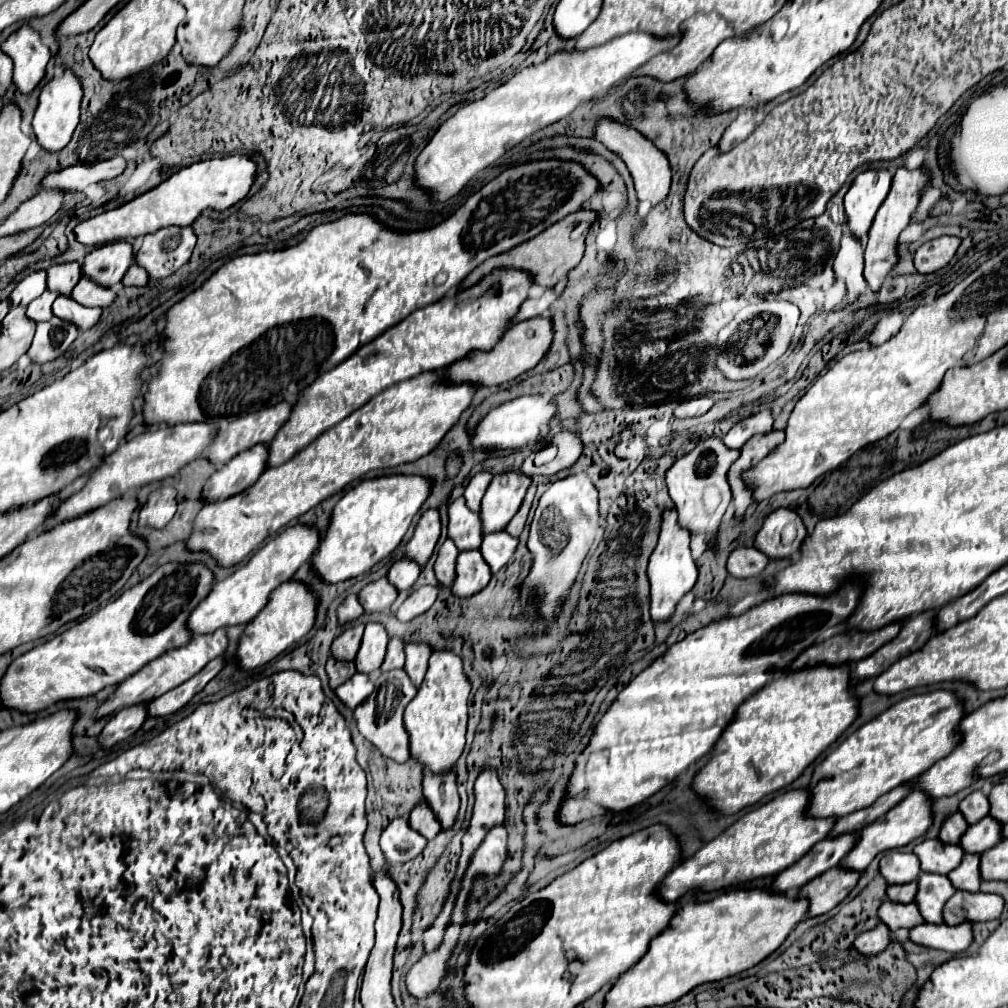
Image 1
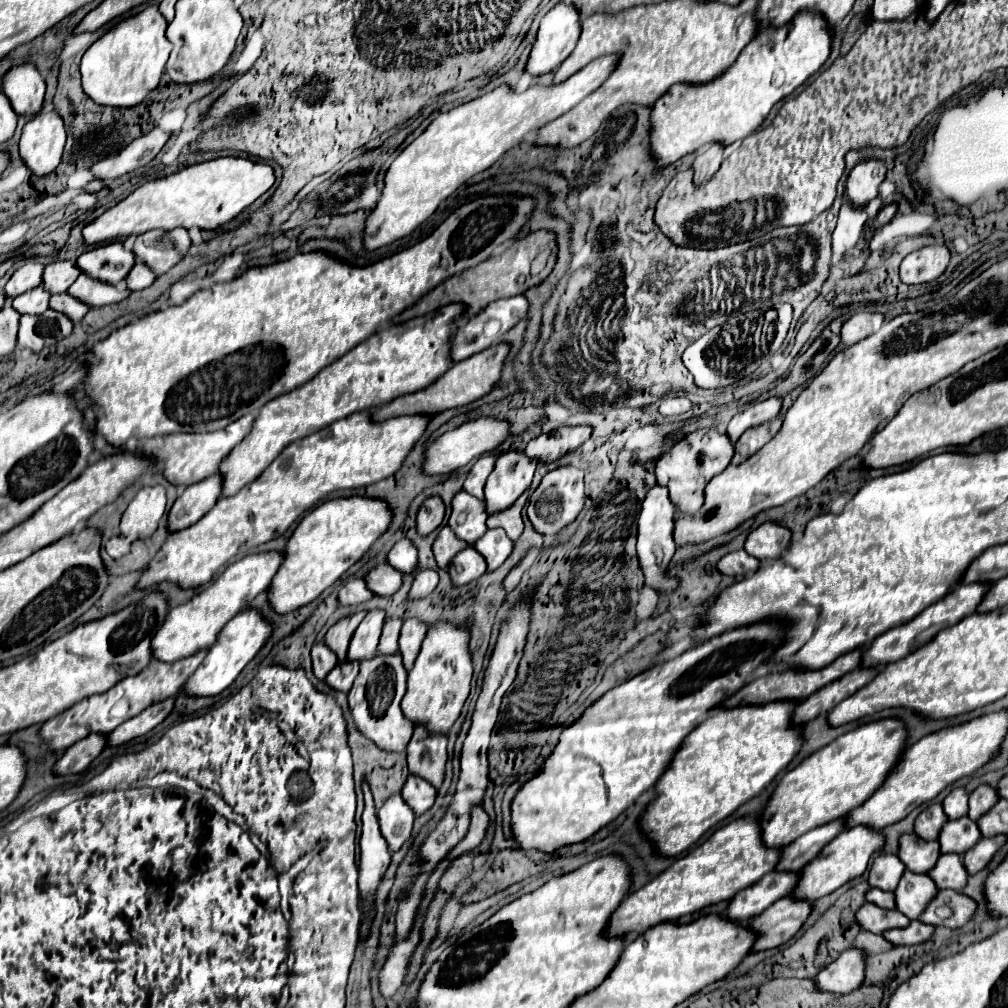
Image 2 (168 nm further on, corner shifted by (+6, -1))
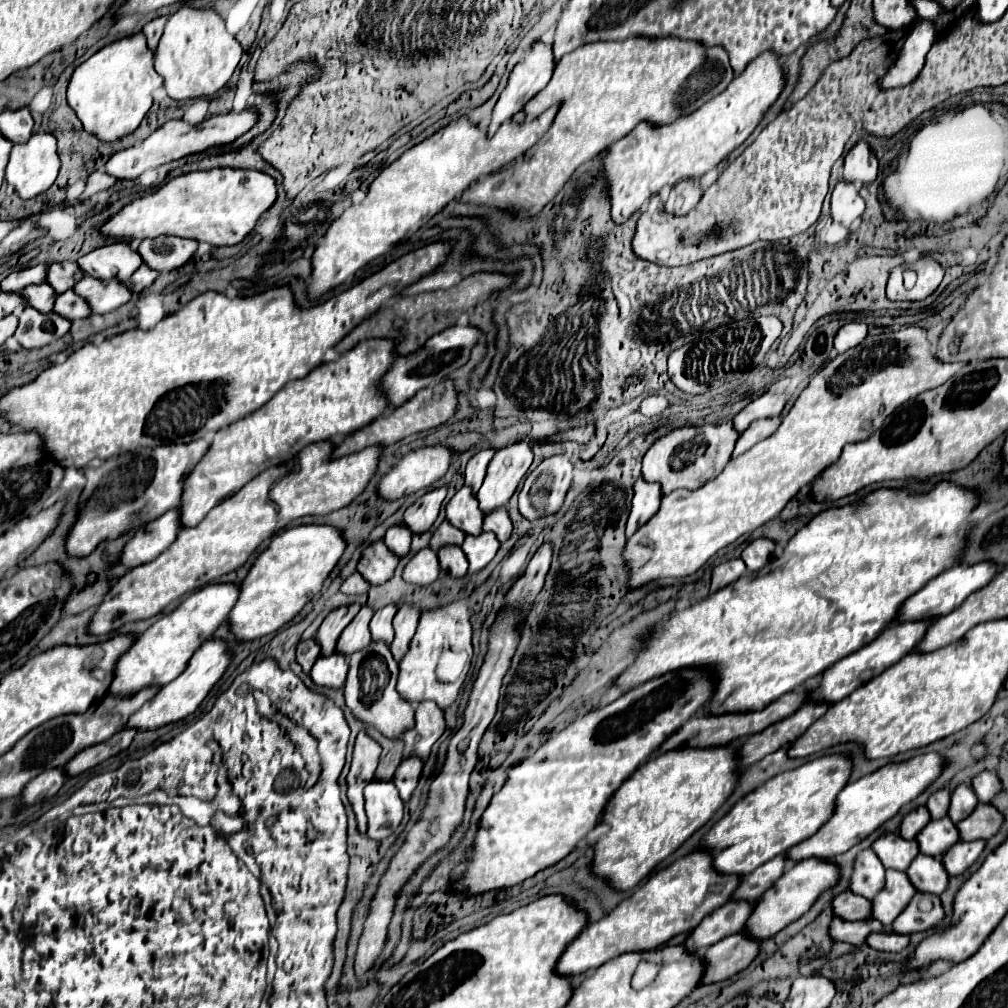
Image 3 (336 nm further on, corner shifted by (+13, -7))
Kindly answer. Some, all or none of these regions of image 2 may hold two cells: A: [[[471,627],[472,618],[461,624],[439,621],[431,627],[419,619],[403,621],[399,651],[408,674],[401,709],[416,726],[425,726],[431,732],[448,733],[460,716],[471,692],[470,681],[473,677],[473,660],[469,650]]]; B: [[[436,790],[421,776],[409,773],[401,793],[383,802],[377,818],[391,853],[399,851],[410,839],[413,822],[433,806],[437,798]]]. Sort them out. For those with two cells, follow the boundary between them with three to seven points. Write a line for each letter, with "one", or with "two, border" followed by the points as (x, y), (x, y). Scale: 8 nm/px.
A: two, border (428, 626), (419, 649), (410, 671)
B: two, border (400, 793), (402, 799), (412, 810), (416, 818)

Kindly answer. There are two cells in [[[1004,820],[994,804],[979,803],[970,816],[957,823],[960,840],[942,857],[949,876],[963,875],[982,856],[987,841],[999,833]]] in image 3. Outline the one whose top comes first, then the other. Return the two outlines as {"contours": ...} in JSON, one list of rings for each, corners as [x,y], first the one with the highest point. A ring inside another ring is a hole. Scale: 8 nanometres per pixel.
{"contours":[[[[979,803],[970,816],[957,823],[960,839],[972,842],[979,839],[990,840],[999,833],[1005,816],[991,803]]],[[[960,839],[950,850],[947,850],[943,854],[942,861],[949,876],[963,875],[982,856],[986,844],[987,841],[983,839],[972,842],[963,842]]]]}

